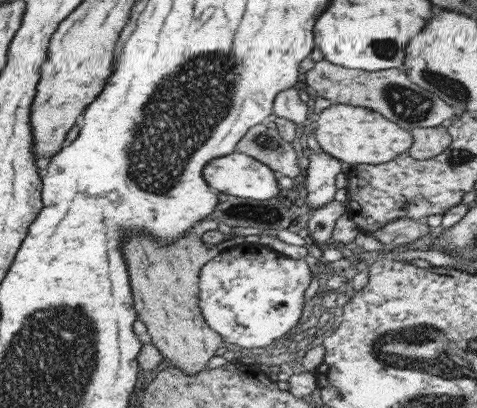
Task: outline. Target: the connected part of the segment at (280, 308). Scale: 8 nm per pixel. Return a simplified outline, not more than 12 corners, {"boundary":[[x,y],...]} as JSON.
{"boundary":[[227,244],[199,272],[224,344],[272,348],[302,317],[305,259]]}

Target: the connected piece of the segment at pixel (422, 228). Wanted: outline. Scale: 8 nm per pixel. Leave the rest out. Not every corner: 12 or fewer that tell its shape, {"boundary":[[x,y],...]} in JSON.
{"boundary":[[400,217],[372,234],[396,249],[430,232],[425,221]]}

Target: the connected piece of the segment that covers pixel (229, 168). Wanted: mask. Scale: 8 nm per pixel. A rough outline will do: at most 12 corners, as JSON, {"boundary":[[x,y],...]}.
{"boundary":[[241,152],[213,158],[202,174],[213,190],[270,200],[279,175]]}

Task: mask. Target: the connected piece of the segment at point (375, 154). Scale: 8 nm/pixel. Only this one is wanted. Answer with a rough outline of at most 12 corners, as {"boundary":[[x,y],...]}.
{"boundary":[[334,104],[315,116],[322,150],[352,166],[390,162],[411,131]]}

